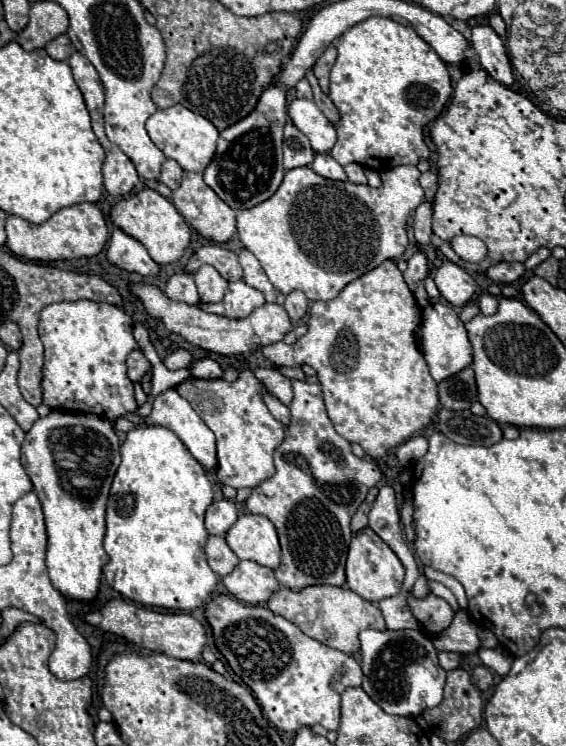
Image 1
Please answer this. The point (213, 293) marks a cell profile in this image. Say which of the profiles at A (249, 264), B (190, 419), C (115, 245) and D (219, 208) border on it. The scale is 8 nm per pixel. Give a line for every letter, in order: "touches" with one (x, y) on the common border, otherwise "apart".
A: apart
B: apart
C: apart
D: apart

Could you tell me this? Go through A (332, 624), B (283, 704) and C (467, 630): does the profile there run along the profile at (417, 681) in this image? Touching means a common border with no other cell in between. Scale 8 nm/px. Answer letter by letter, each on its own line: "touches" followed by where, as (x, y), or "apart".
A: touches (364, 630)
B: touches (361, 670)
C: touches (434, 646)

